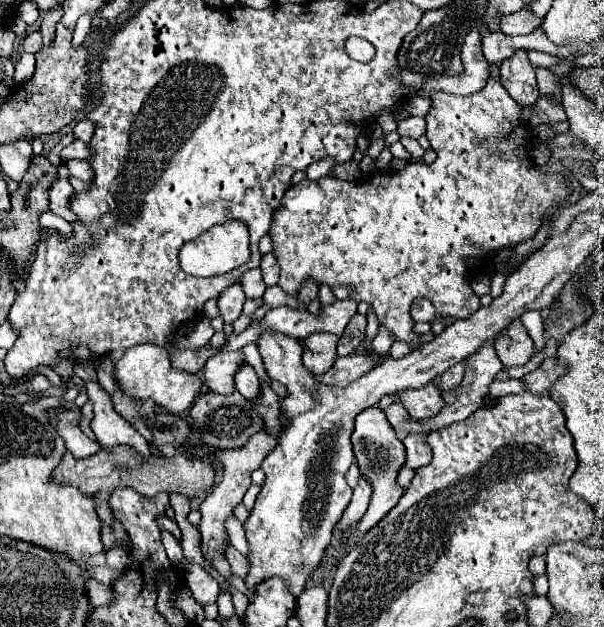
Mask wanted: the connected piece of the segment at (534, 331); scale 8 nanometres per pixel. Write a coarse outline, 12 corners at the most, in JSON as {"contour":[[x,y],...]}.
{"contour":[[538,310],[522,314],[536,350],[544,346],[544,322]]}

